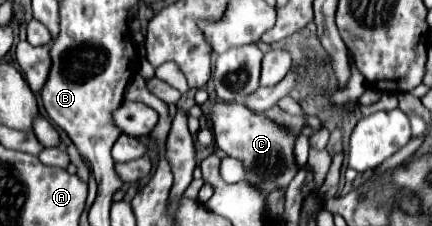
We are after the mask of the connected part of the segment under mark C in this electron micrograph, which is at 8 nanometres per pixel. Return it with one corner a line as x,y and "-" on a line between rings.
227,102
213,104
211,122
216,147
228,156
239,158
245,164
249,184
255,184
265,196
269,196
269,192
275,188
285,190
289,186
289,182
297,174
293,158
295,136
291,134
291,130
277,126
265,116
253,114
243,104
227,104

